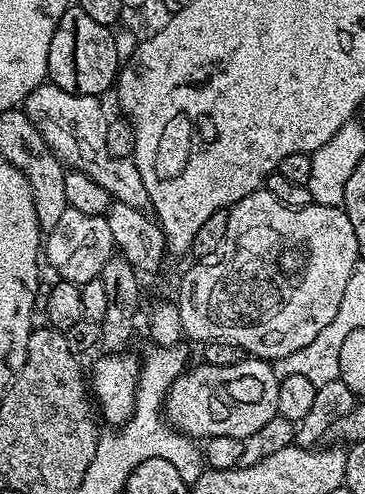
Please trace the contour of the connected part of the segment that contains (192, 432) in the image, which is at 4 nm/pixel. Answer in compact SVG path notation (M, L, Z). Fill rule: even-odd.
M241 359L226 367L197 363L174 379L164 398L163 414L173 430L193 439L214 435L243 439L277 416L279 386L275 368L263 359Z

